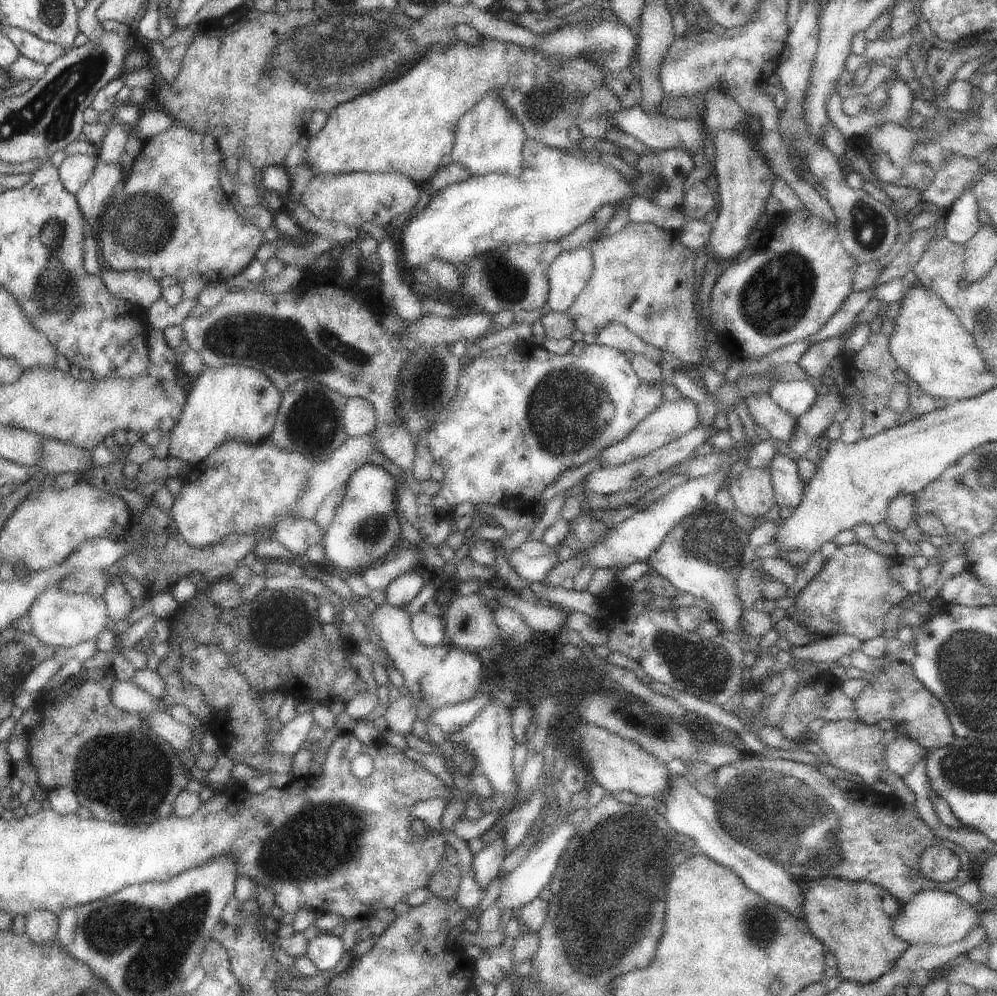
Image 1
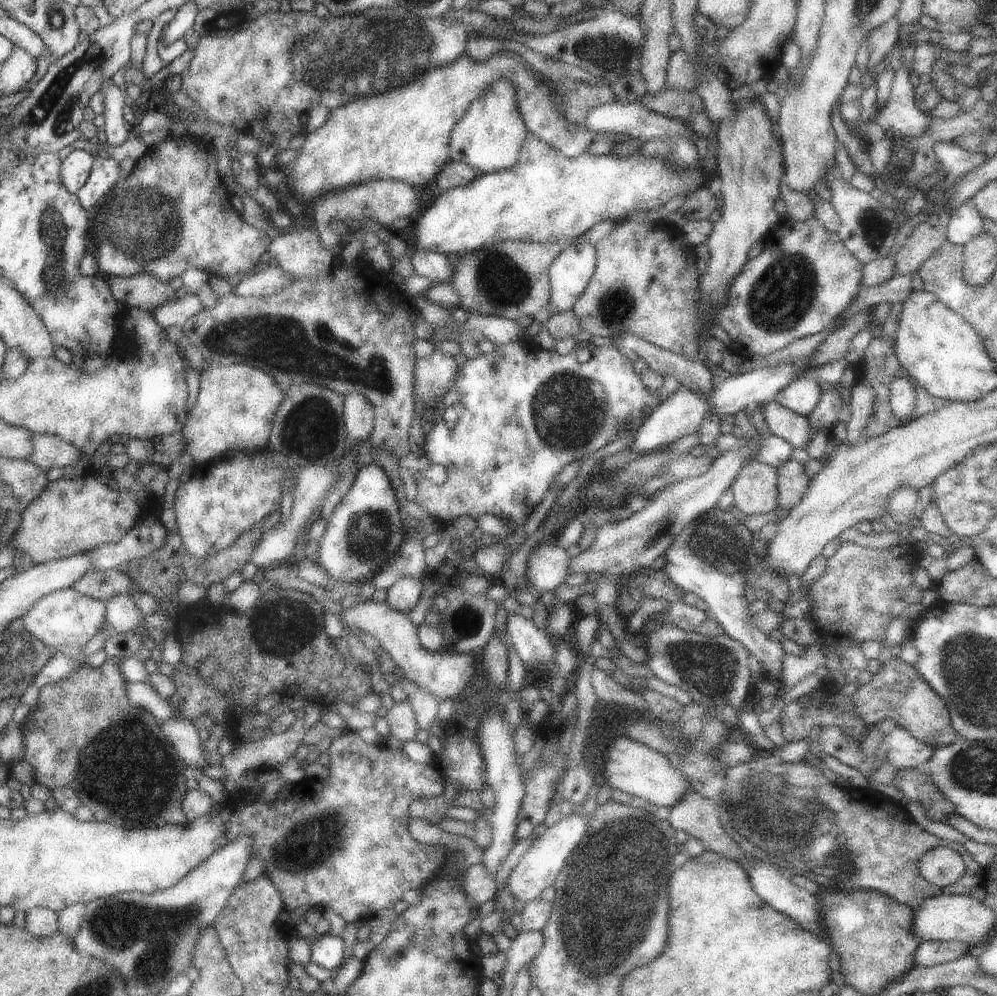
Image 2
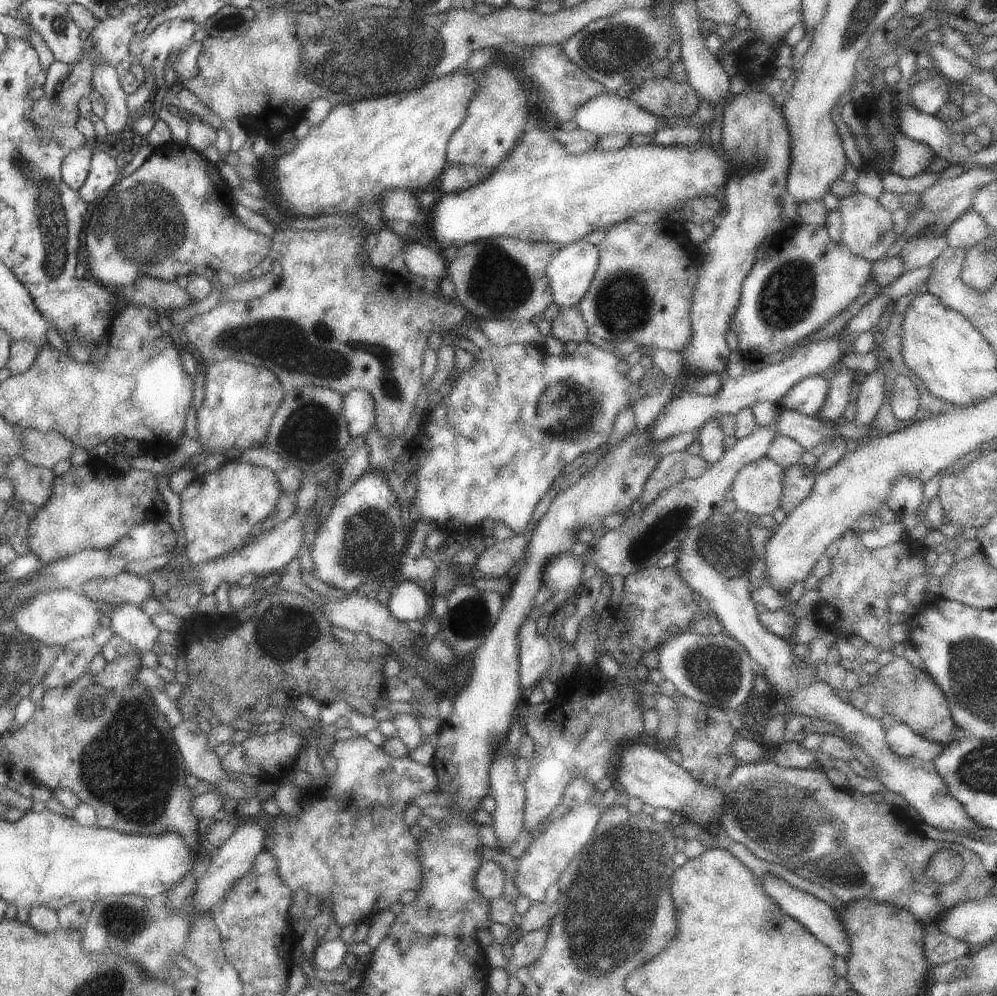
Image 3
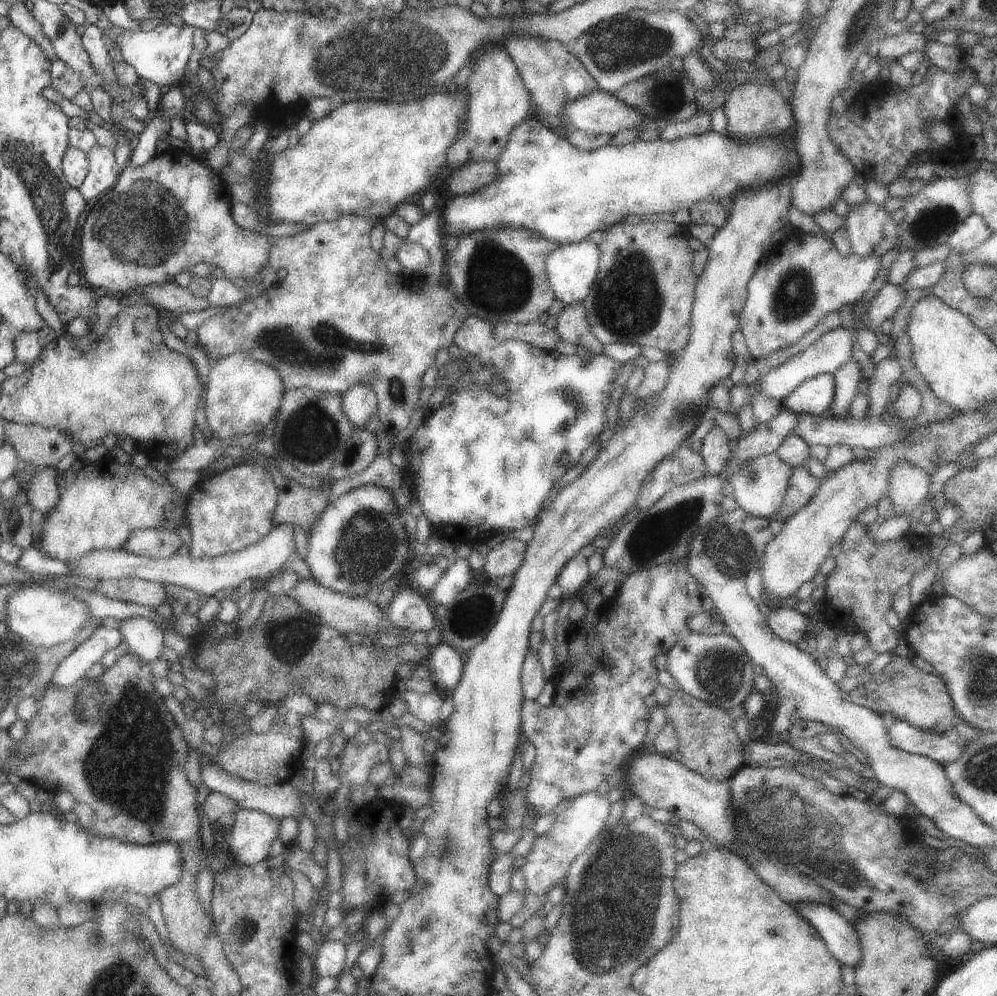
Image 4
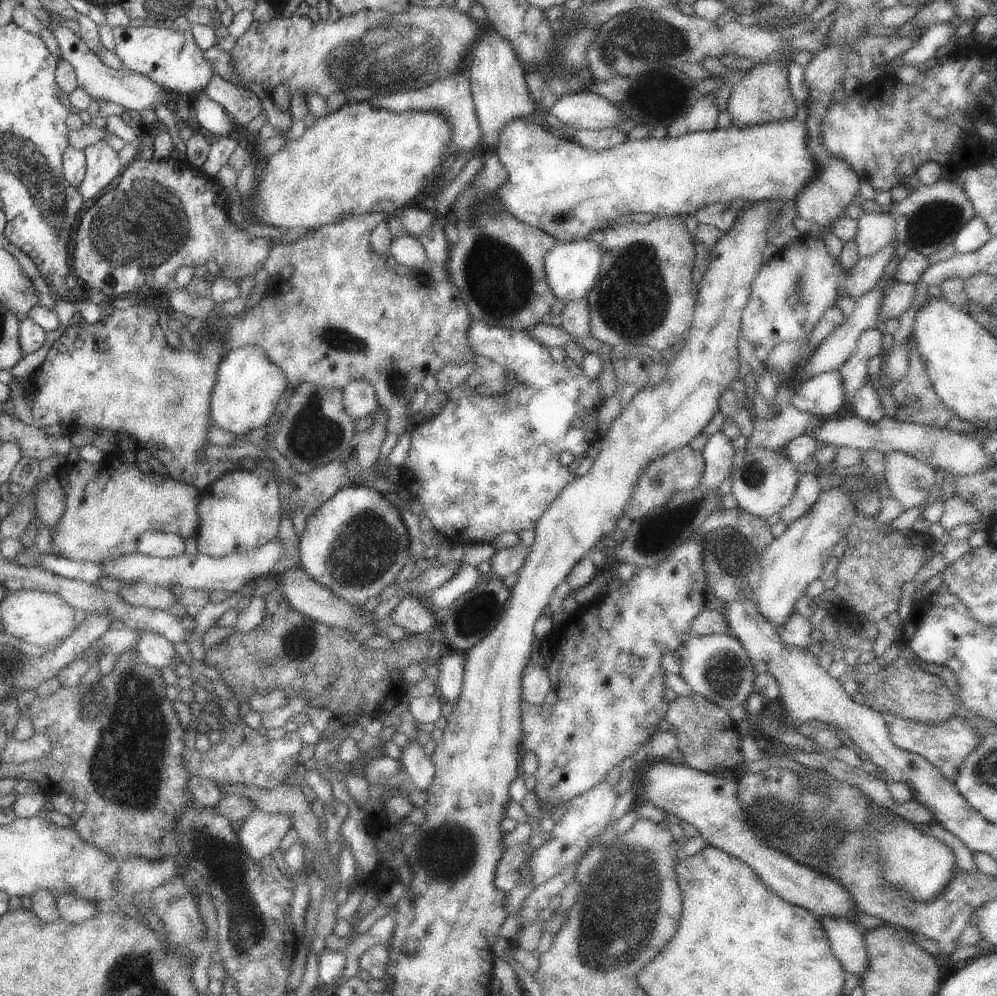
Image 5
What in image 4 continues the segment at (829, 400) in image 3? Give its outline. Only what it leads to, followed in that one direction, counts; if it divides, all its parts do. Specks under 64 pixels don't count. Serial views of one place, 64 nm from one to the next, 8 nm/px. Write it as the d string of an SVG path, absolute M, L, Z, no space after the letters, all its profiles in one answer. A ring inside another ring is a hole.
M856 361L843 364L834 374L835 400L830 405L828 415L846 417L852 399L858 393L858 384L864 379L860 373L860 365Z

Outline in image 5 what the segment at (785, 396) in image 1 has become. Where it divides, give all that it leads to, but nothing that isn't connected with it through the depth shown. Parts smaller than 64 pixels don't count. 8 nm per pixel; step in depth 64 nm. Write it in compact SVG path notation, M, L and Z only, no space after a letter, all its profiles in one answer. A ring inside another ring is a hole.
M832 371L806 379L794 394L787 397L799 411L824 418L837 416L844 408L844 393L841 374Z

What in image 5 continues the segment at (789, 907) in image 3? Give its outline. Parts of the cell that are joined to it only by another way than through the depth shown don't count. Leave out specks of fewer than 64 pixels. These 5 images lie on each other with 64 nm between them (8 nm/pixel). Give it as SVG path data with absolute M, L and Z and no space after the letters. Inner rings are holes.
M818 917L822 928L825 930L826 936L829 939L833 954L844 964L848 975L856 974L859 978L861 974L867 969L868 955L866 945L864 942L863 928L856 925L856 922L849 921L844 917Z

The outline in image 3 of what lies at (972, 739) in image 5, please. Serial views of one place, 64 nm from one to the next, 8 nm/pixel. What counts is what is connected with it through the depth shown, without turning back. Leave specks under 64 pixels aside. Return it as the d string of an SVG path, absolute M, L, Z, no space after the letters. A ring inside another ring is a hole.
M884 718L882 724L886 726L886 742L889 743L890 750L898 756L930 762L945 749L946 745L916 734L908 725L895 718Z

